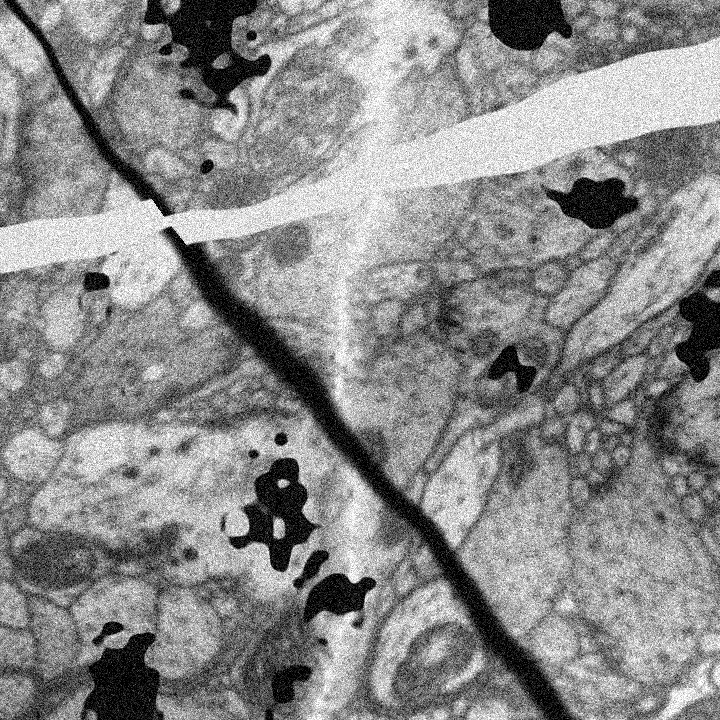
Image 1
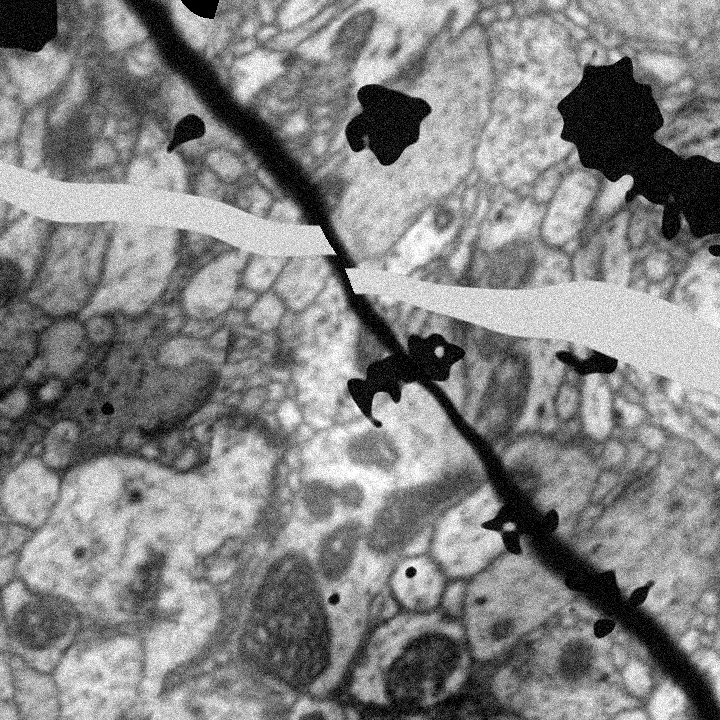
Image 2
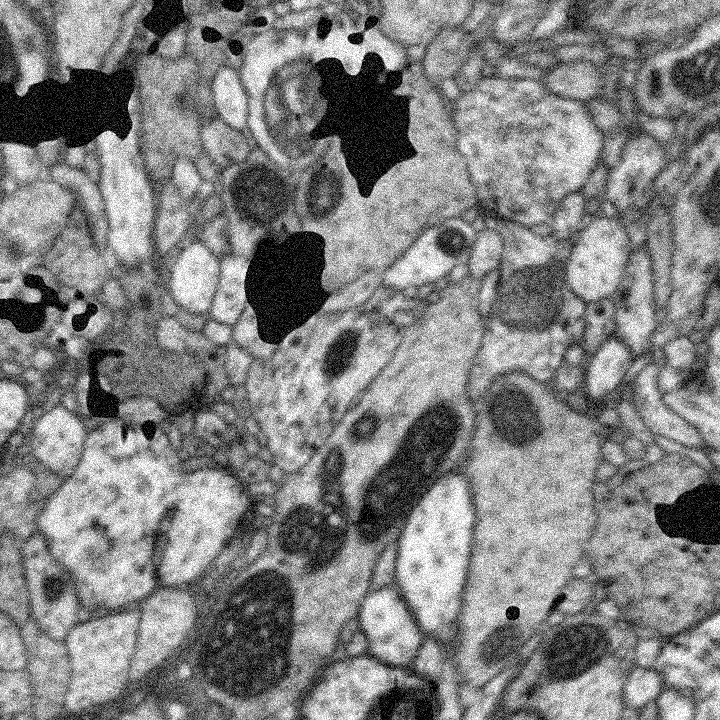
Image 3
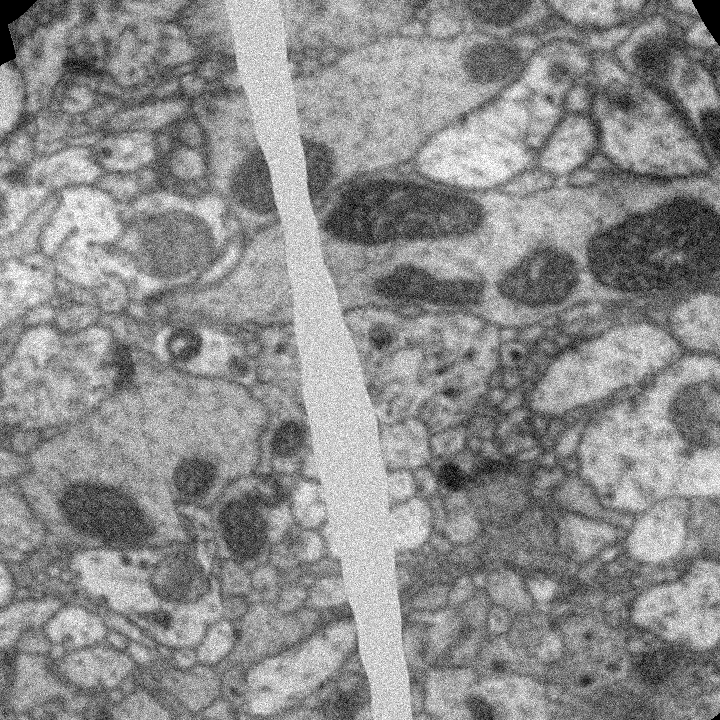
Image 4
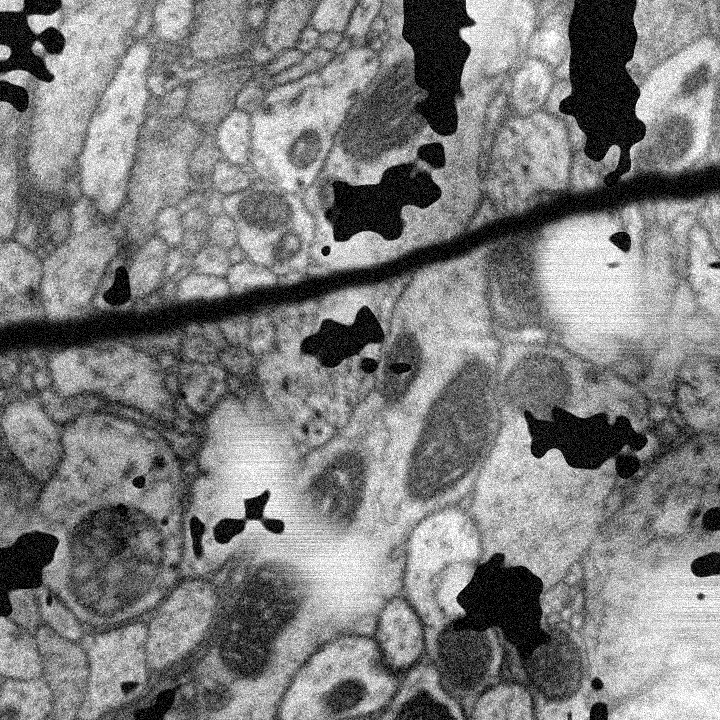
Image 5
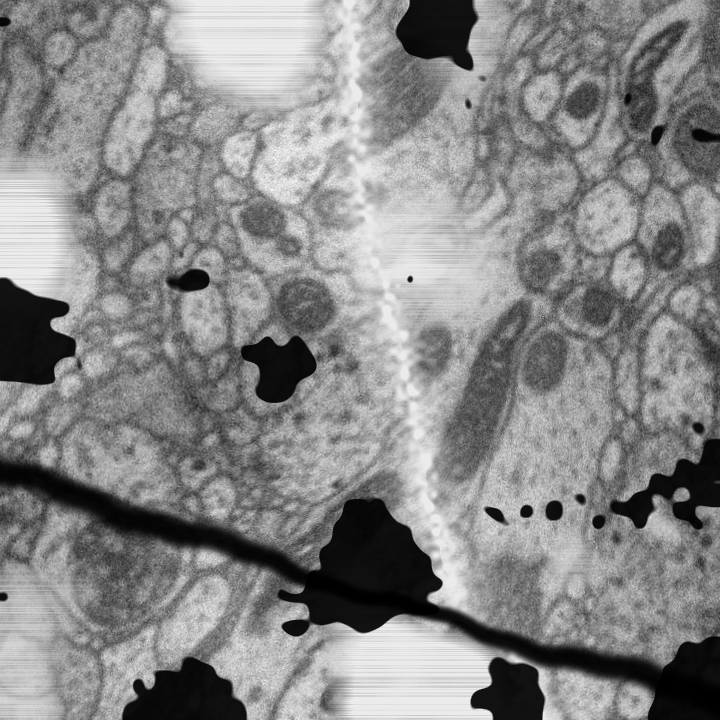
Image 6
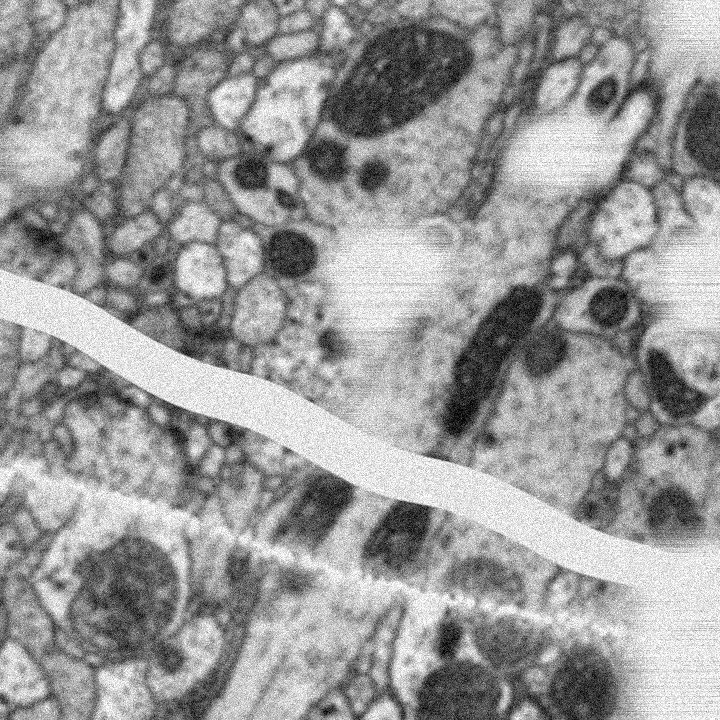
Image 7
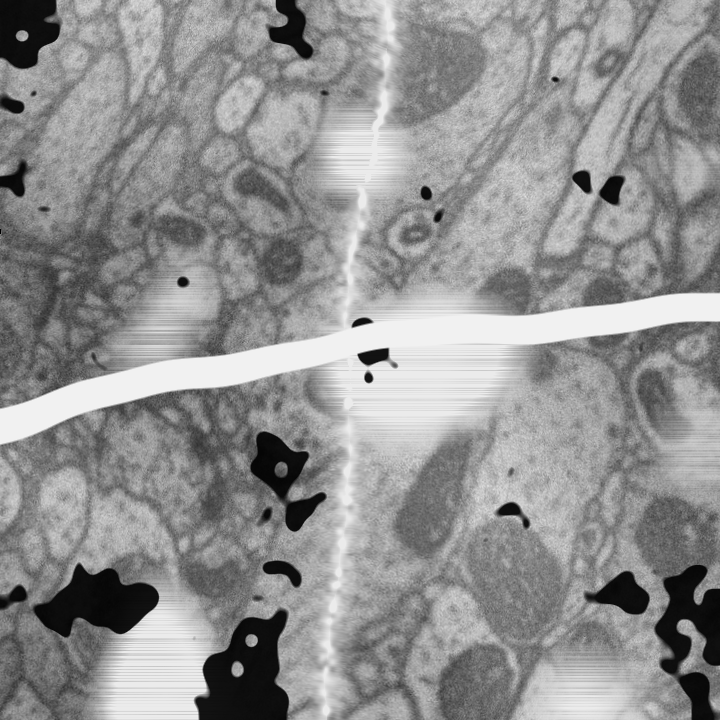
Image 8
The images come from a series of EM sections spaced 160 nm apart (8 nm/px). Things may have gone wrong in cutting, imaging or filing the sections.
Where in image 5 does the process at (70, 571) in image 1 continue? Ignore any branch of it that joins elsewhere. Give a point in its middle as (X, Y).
(54, 612)

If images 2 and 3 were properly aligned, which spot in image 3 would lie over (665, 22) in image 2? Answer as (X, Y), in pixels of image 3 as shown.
(683, 24)

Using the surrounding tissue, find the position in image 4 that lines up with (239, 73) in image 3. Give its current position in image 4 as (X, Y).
(194, 646)

